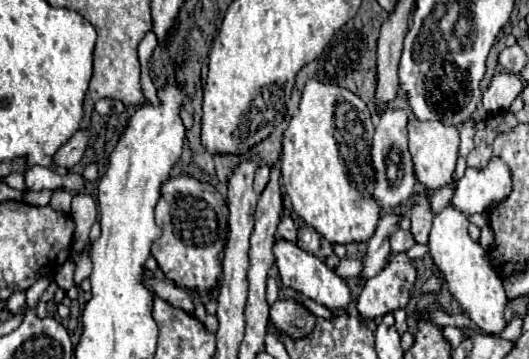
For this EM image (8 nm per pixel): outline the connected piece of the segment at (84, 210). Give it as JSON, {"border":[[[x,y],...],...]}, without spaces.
{"border":[[[74,196],[72,198],[72,212],[70,216],[74,218],[76,230],[74,230],[74,250],[82,252],[88,244],[88,234],[90,234],[90,226],[96,222],[98,218],[98,208],[96,202],[92,198],[86,196]]]}

